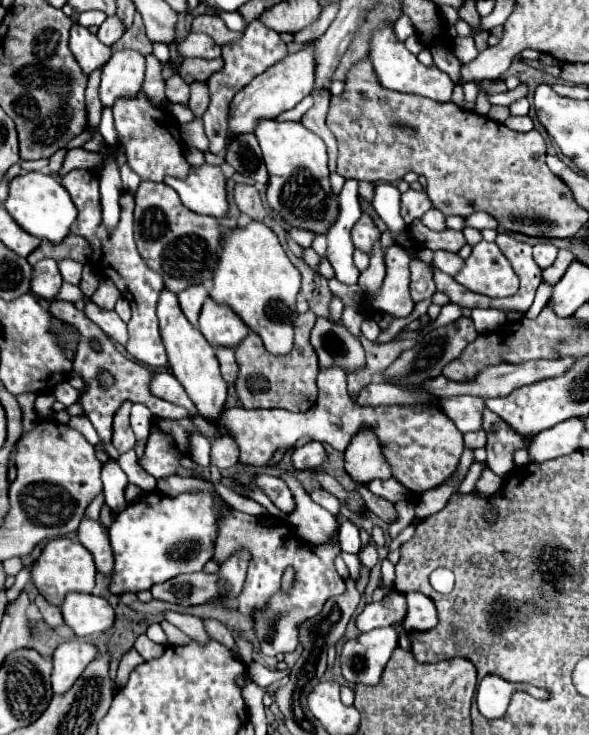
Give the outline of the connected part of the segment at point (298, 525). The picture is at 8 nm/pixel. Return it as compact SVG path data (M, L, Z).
M283 472L281 478L287 482L287 486L291 488L295 502L297 502L297 512L293 512L287 522L291 526L291 530L297 534L297 538L301 538L303 542L311 542L311 544L327 544L333 540L333 536L339 532L339 520L327 512L325 508L321 508L319 504L315 504L307 490L301 488L301 484L293 478L291 472Z

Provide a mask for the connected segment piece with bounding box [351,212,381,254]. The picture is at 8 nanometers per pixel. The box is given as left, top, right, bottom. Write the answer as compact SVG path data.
M363 212L361 214L361 218L357 220L357 224L353 226L353 244L355 244L355 248L359 248L359 250L363 250L363 252L371 252L371 246L373 246L373 242L377 240L377 238L381 238L381 232L379 232L379 228L373 224L373 218L367 214L367 212Z

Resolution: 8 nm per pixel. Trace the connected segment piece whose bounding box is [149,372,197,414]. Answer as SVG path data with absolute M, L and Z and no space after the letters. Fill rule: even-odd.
M155 372L153 380L149 384L149 392L153 392L153 396L161 396L163 400L169 400L173 404L179 404L179 406L187 408L191 414L197 414L197 408L189 400L185 388L169 372Z

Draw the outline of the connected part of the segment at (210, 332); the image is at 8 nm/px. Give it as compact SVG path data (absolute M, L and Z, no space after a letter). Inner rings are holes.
M213 298L205 300L201 308L199 330L211 346L227 348L235 348L249 334L249 328L233 312L233 308L227 308L227 304L217 304Z

